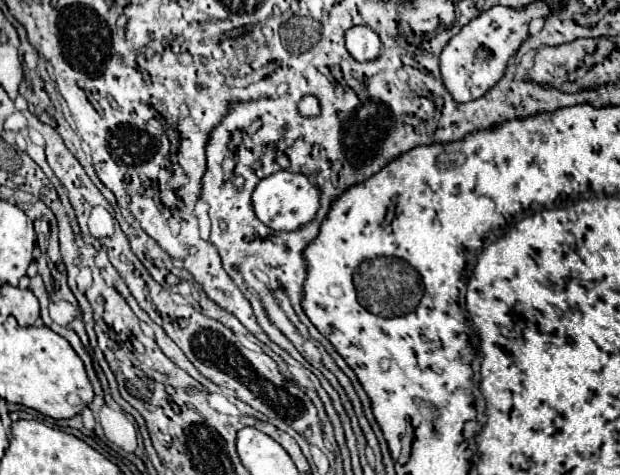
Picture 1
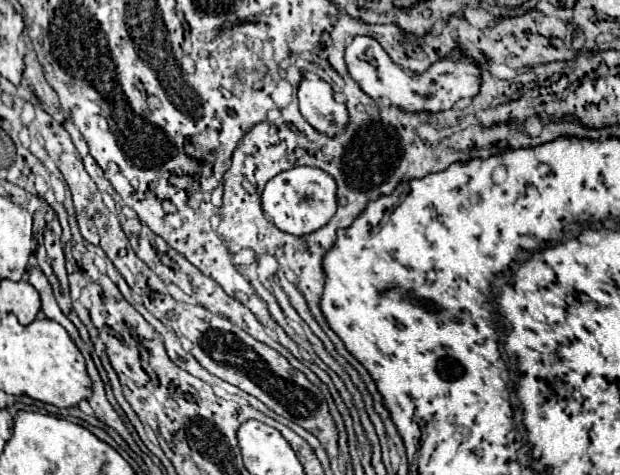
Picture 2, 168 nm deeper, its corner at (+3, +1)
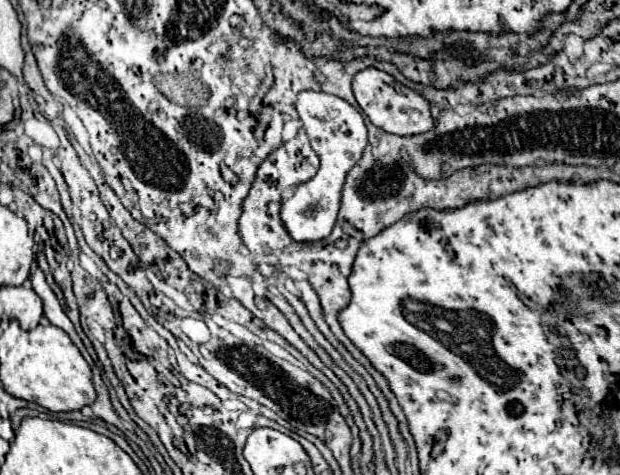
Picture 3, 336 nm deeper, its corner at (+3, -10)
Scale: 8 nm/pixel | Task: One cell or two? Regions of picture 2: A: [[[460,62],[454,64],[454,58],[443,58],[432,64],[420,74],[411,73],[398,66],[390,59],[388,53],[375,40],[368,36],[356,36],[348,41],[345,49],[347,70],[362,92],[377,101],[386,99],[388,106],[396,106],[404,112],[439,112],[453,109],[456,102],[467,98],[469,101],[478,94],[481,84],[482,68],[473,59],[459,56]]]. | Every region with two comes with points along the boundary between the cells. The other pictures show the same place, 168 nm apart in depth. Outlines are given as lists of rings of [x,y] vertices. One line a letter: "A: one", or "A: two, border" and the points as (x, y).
A: one

